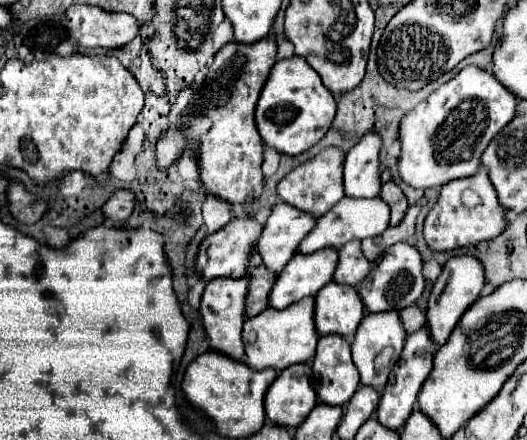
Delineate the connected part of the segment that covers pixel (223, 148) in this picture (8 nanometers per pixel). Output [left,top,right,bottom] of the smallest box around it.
[158,34,278,204]

